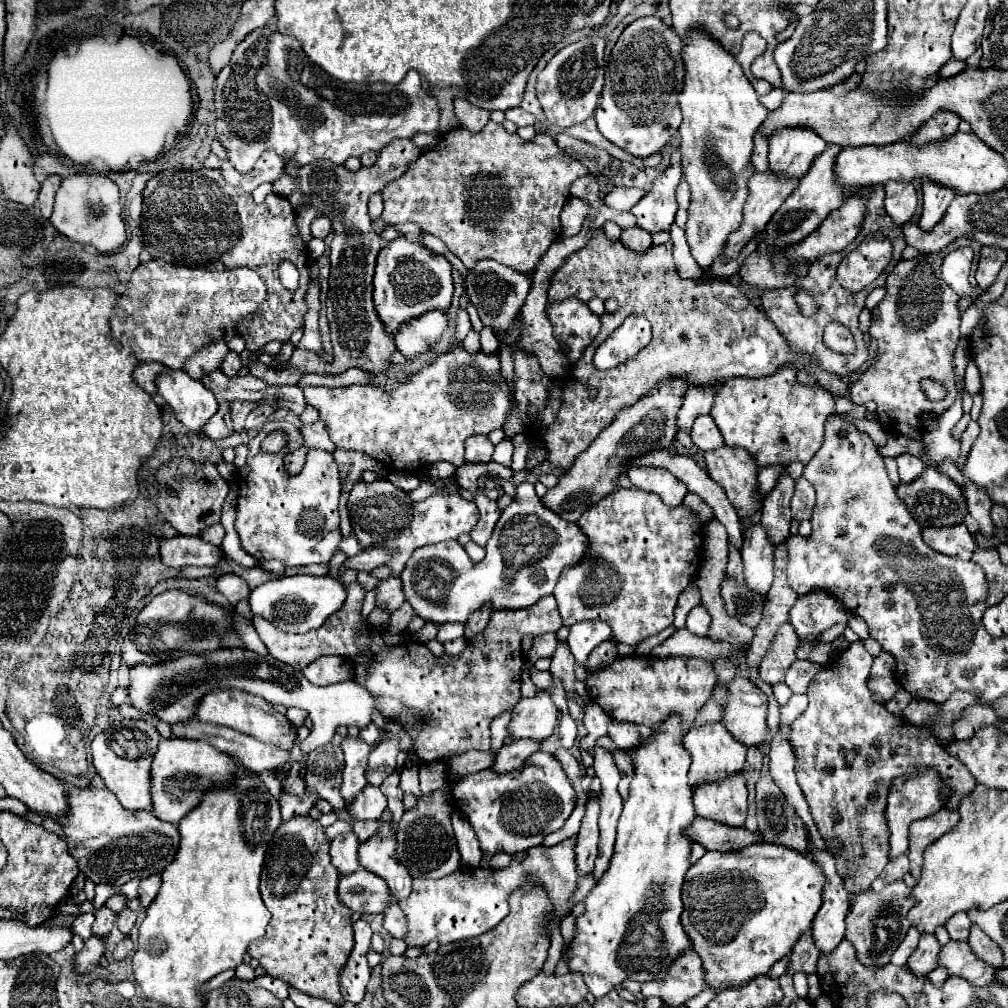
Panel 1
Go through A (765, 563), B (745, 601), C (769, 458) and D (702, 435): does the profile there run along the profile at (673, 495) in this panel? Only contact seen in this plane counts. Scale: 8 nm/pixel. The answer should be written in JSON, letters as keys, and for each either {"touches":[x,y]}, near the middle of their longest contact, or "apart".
{"A":"apart","B":"apart","C":"apart","D":"apart"}

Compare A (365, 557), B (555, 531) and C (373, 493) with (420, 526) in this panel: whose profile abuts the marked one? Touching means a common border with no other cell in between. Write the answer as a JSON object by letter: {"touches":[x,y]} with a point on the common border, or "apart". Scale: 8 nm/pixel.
{"A":{"touches":[390,554]},"B":{"touches":[422,546]},"C":{"touches":[405,530]}}

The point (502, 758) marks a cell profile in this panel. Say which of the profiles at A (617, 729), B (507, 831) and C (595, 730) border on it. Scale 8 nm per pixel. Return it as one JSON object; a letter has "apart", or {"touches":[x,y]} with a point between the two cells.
{"A":"apart","B":{"touches":[497,772]},"C":"apart"}

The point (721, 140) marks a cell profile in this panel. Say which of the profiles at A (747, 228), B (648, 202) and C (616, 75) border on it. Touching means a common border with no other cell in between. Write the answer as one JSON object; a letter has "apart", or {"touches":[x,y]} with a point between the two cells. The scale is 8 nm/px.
{"A":{"touches":[741,215]},"B":{"touches":[681,169]},"C":{"touches":[682,86]}}

